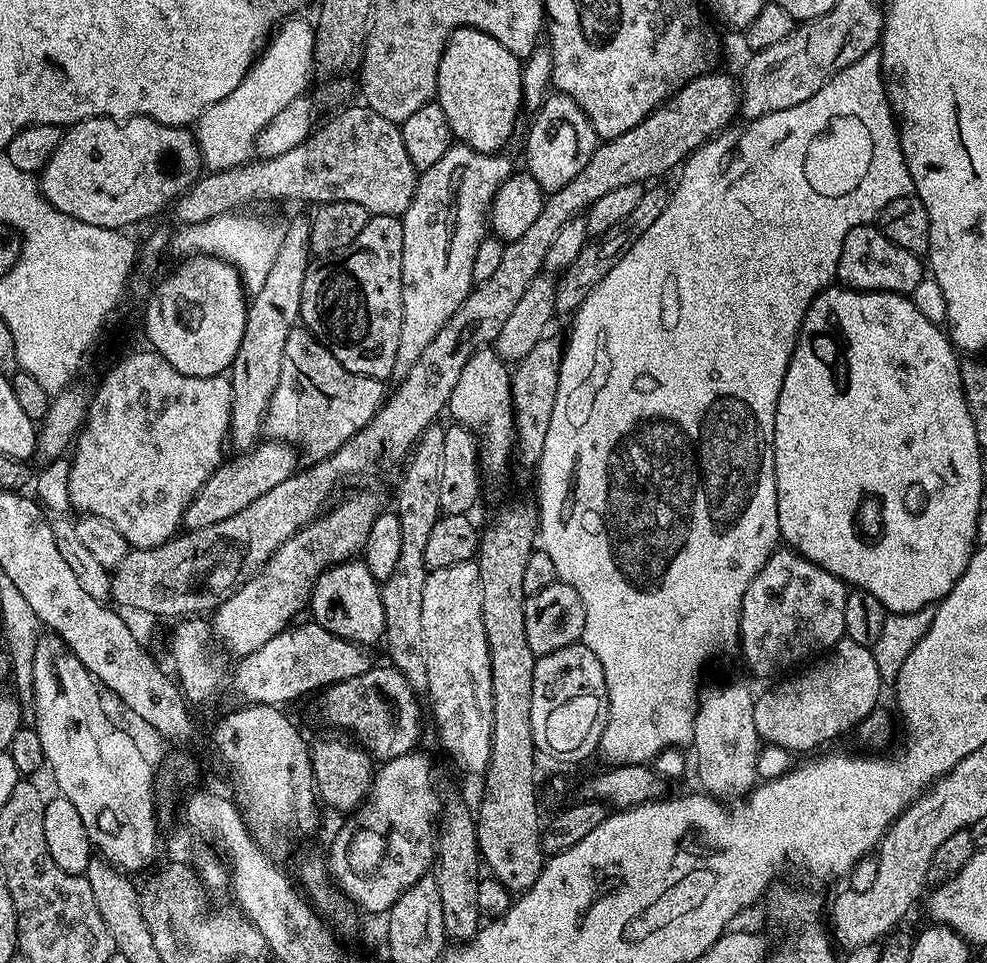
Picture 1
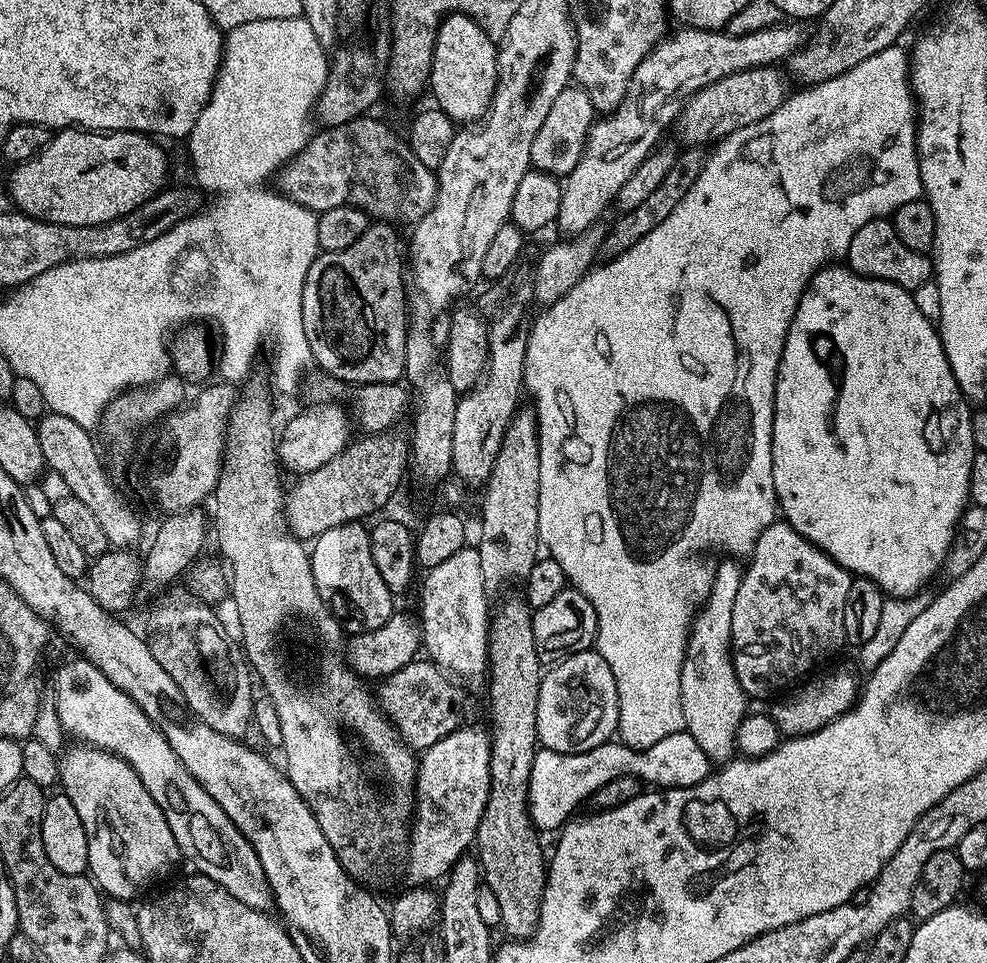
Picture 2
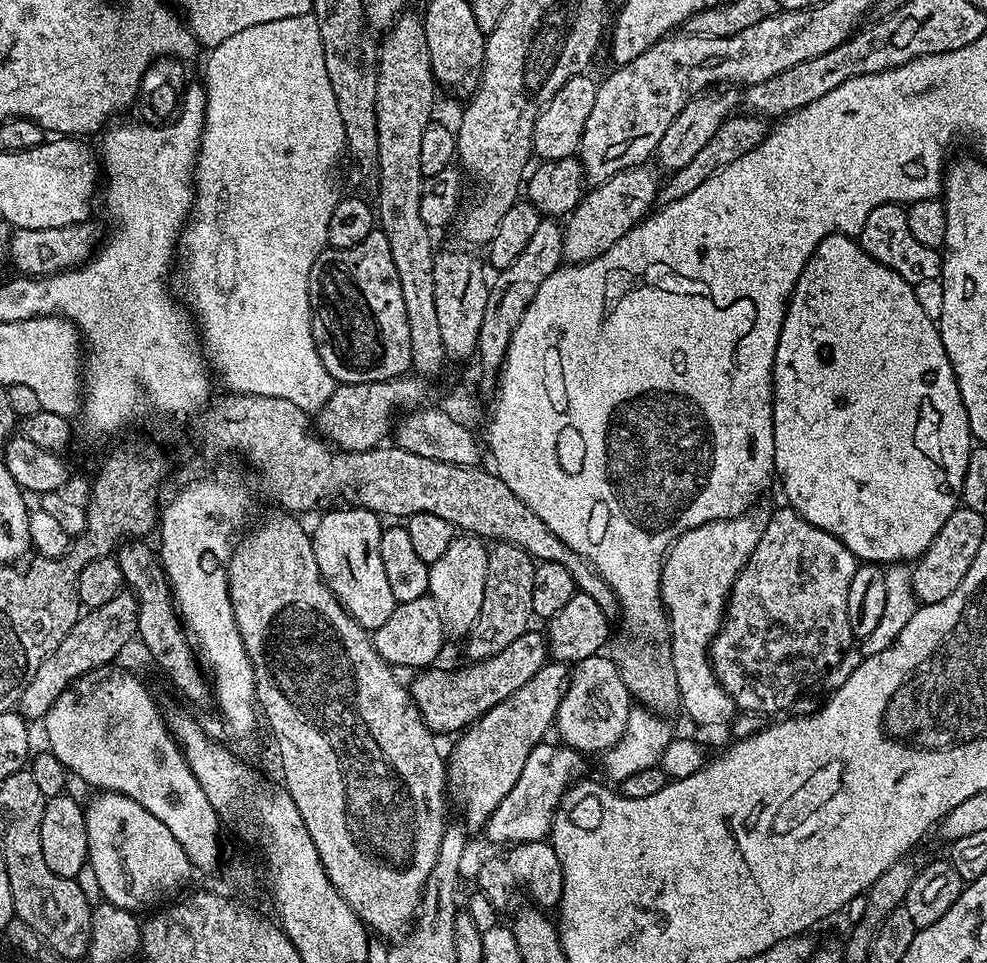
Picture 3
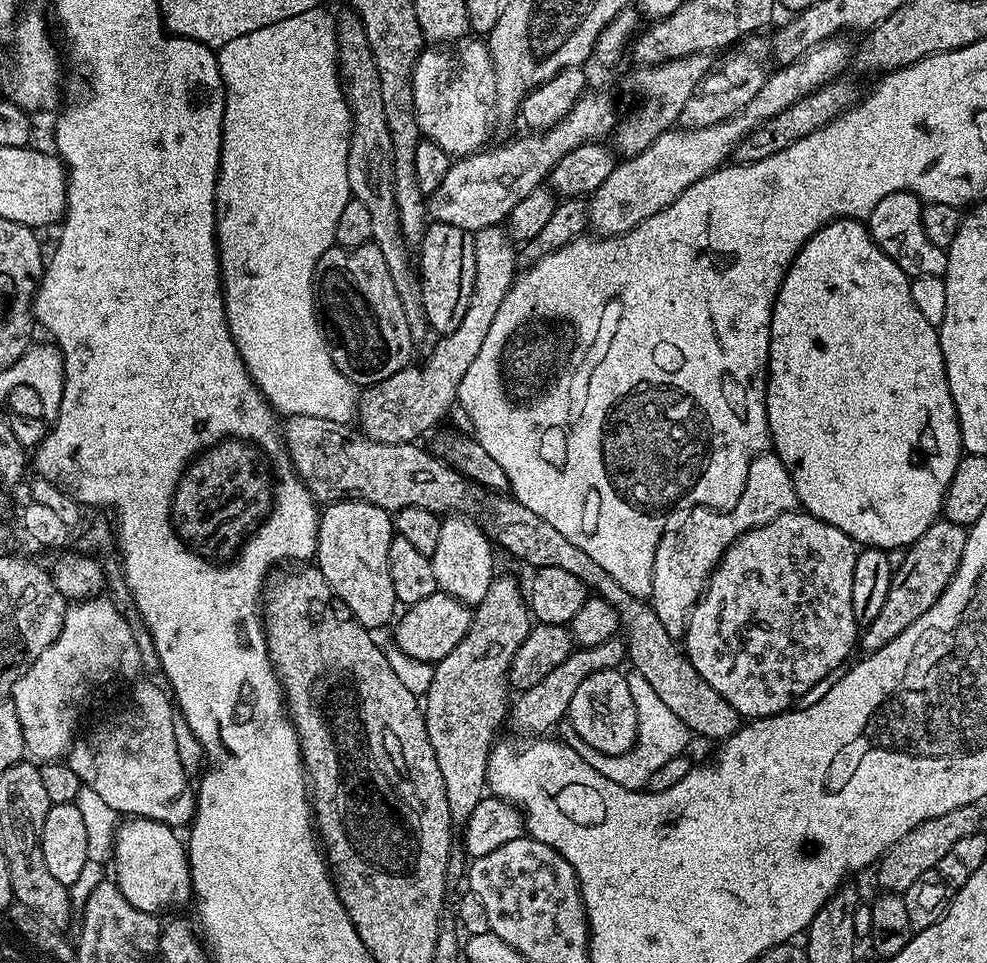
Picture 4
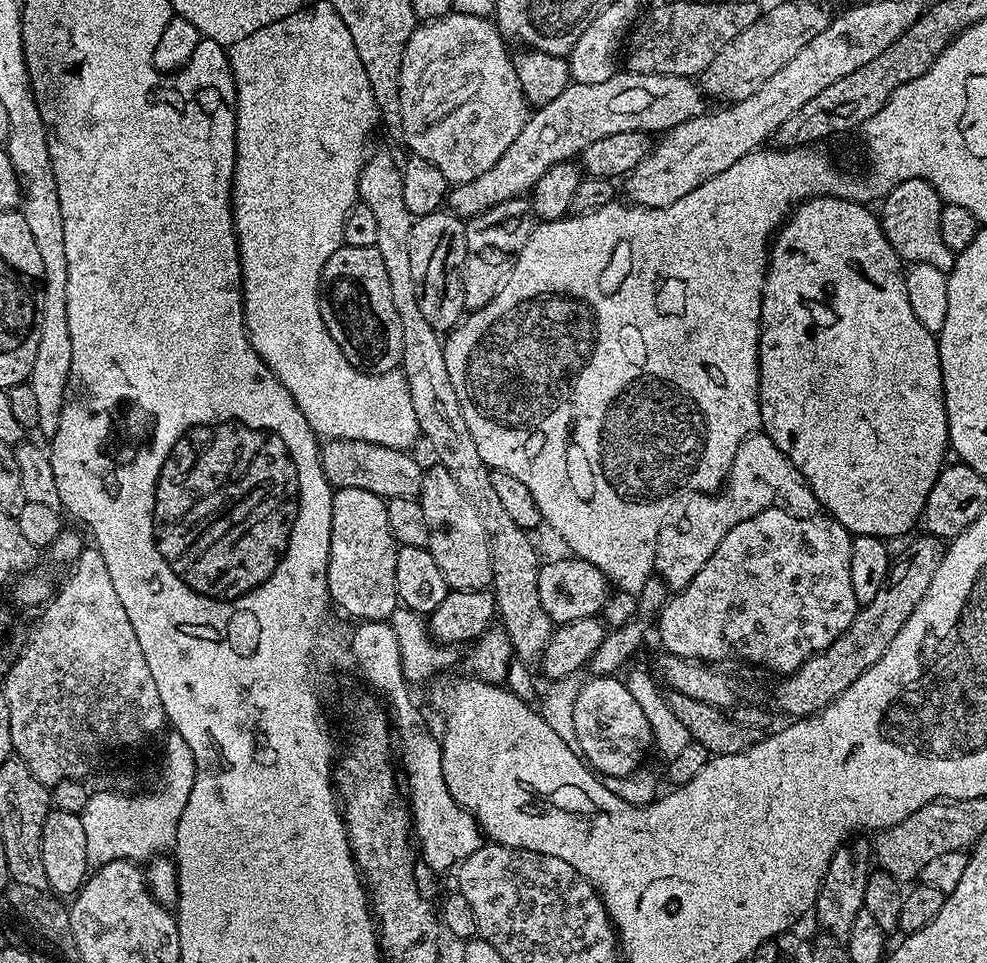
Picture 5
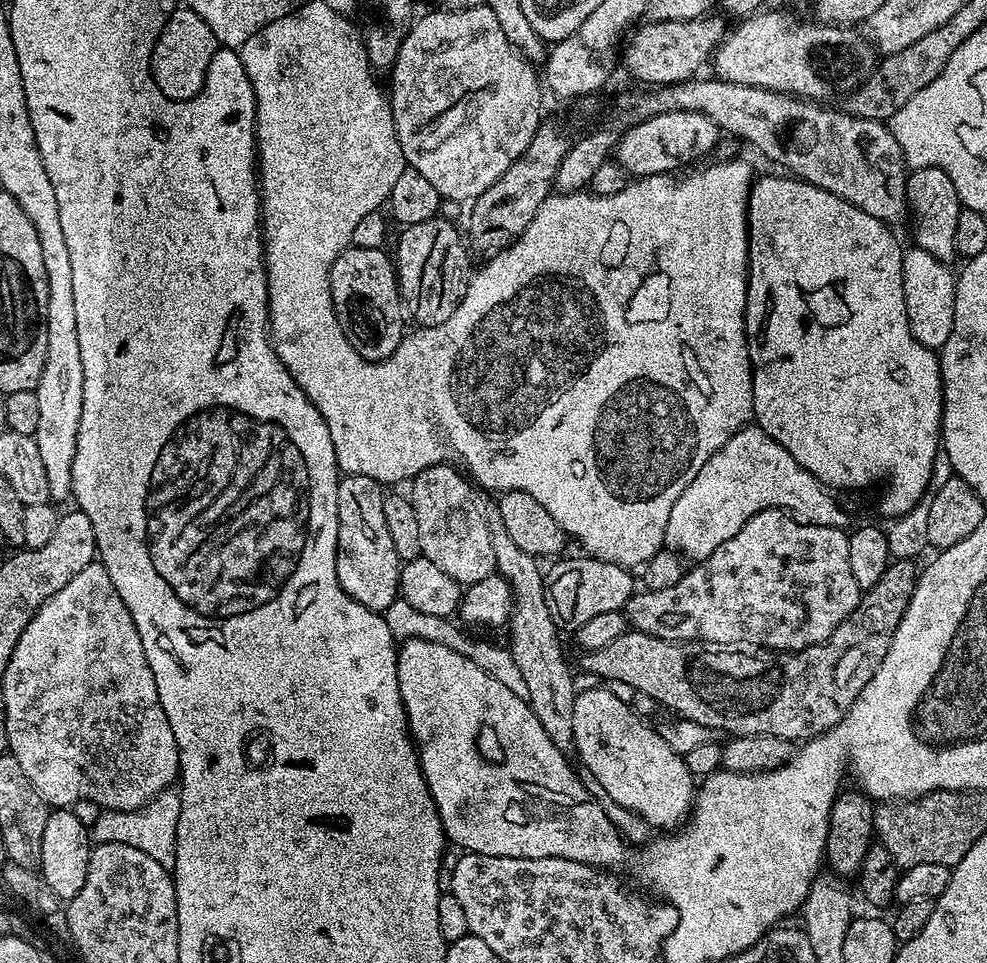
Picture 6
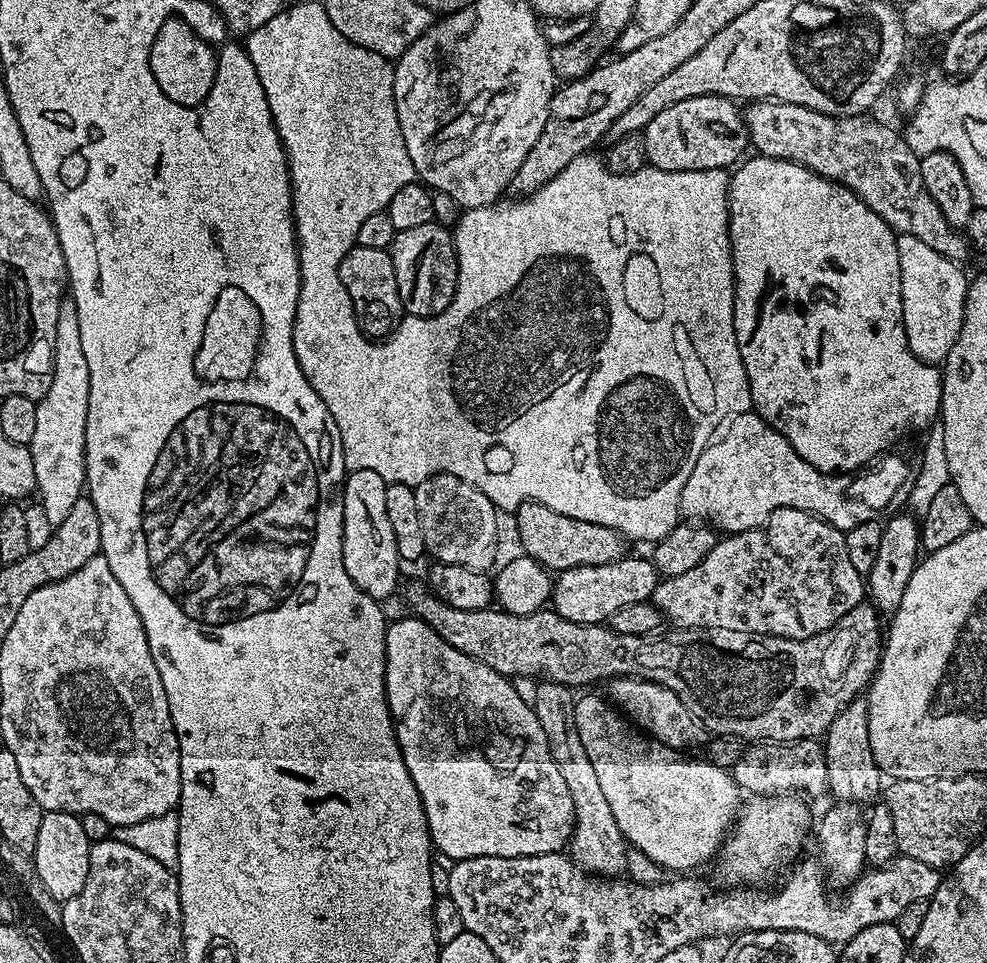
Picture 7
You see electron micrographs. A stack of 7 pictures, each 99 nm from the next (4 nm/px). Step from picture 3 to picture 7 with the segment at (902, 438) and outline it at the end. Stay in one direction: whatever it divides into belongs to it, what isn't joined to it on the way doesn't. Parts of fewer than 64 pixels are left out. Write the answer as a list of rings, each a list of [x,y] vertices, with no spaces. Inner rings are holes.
[[[752,154],[731,173],[728,182],[728,237],[732,243],[732,273],[736,279],[734,334],[738,350],[742,354],[742,362],[746,366],[753,409],[757,416],[761,416],[774,430],[778,430],[778,434],[785,436],[790,446],[794,446],[794,450],[799,456],[806,458],[810,466],[833,474],[855,473],[872,464],[881,454],[887,453],[891,449],[888,447],[895,440],[900,440],[919,428],[919,432],[927,429],[939,417],[941,369],[935,364],[927,364],[918,359],[906,342],[897,233],[892,231],[885,220],[878,218],[878,214],[874,214],[874,210],[870,210],[870,206],[866,206],[862,198],[855,196],[849,188],[843,188],[832,180],[814,174],[806,166],[798,166],[789,160]]]

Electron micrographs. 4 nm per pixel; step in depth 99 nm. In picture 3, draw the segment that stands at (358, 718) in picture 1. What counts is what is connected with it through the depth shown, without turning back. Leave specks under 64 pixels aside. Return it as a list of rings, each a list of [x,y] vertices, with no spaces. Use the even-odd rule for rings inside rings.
[[[529,630],[514,638],[506,650],[498,650],[498,654],[490,658],[469,663],[469,668],[456,668],[453,672],[447,672],[441,666],[429,666],[417,671],[410,683],[412,701],[418,706],[431,732],[456,734],[467,729],[469,724],[475,724],[490,709],[498,706],[498,702],[510,698],[514,690],[526,686],[526,682],[530,682],[530,678],[534,678],[534,674],[538,674],[538,670],[542,670],[549,660],[545,633]]]

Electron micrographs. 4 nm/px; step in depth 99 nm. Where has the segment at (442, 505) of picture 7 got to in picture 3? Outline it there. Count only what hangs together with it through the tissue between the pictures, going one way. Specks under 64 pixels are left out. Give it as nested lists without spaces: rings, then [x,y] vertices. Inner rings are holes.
[[[458,534],[450,542],[446,554],[438,558],[428,569],[430,582],[428,595],[438,606],[438,614],[442,618],[445,629],[460,638],[467,637],[468,631],[478,618],[478,610],[482,610],[482,594],[486,586],[486,566],[489,549],[481,537],[471,534]]]

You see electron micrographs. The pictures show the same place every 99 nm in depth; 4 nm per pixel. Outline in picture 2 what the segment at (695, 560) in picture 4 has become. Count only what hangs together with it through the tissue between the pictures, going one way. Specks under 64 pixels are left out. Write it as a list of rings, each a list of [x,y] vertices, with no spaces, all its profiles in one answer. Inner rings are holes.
[[[724,558],[720,565],[715,565],[710,594],[700,605],[692,621],[680,675],[685,729],[714,762],[733,759],[737,751],[738,728],[750,712],[750,698],[742,690],[742,682],[738,682],[738,674],[732,664],[734,598],[738,598],[742,575],[741,565],[735,563],[739,564],[735,559]]]

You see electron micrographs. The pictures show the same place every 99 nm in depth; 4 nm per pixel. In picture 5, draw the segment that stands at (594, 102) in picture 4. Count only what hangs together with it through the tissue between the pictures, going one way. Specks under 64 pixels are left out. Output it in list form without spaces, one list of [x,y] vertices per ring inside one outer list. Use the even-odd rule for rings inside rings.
[[[619,70],[613,74],[612,78],[607,78],[606,82],[593,85],[573,82],[568,85],[566,90],[562,90],[562,94],[558,94],[558,98],[554,98],[554,102],[546,102],[546,106],[535,109],[529,115],[518,138],[514,138],[510,150],[506,150],[506,154],[502,158],[498,158],[498,162],[494,162],[494,166],[490,170],[486,170],[486,174],[478,174],[478,178],[474,178],[470,182],[455,185],[448,193],[447,207],[461,218],[478,216],[502,202],[531,193],[538,178],[542,178],[542,174],[546,174],[546,170],[550,170],[550,166],[575,161],[584,153],[586,146],[598,142],[601,138],[610,138],[610,134],[626,134],[627,132],[666,133],[682,122],[695,116],[705,115],[704,103],[706,103],[706,97],[701,92],[699,83],[687,76],[638,74]]]

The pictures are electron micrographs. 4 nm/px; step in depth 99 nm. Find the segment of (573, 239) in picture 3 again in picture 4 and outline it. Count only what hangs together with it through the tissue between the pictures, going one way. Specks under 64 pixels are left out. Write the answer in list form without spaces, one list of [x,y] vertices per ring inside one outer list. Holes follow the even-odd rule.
[[[843,35],[831,36],[829,40],[815,44],[805,56],[777,67],[777,72],[765,79],[762,90],[746,102],[737,116],[714,126],[677,127],[663,132],[649,148],[642,150],[642,154],[621,159],[613,167],[610,178],[606,178],[606,182],[602,182],[587,201],[588,223],[591,230],[596,231],[593,233],[600,238],[622,236],[646,218],[670,207],[686,189],[694,186],[694,182],[721,167],[735,153],[738,142],[742,142],[746,134],[754,131],[759,124],[774,118],[774,114],[782,114],[782,110],[794,106],[798,98],[806,98],[806,94],[837,79],[843,73],[840,71],[849,67],[854,51],[853,45],[848,45],[844,39]]]

